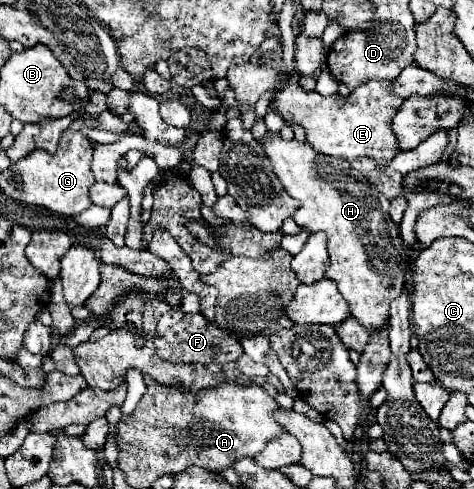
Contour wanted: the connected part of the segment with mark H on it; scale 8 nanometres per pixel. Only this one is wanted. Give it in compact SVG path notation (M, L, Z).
M267 135L263 141L259 141L275 169L275 175L283 183L285 191L301 201L301 207L295 211L293 219L297 225L307 229L309 233L325 231L329 237L329 259L331 265L325 271L325 279L331 279L337 283L339 293L349 303L349 313L369 331L379 331L389 325L389 305L393 299L397 299L405 285L405 271L409 265L409 247L403 243L399 225L391 221L389 217L389 201L355 169L349 167L345 161L335 161L333 157L325 157L321 153L315 153L311 145L299 143L297 139L285 141L279 135Z

